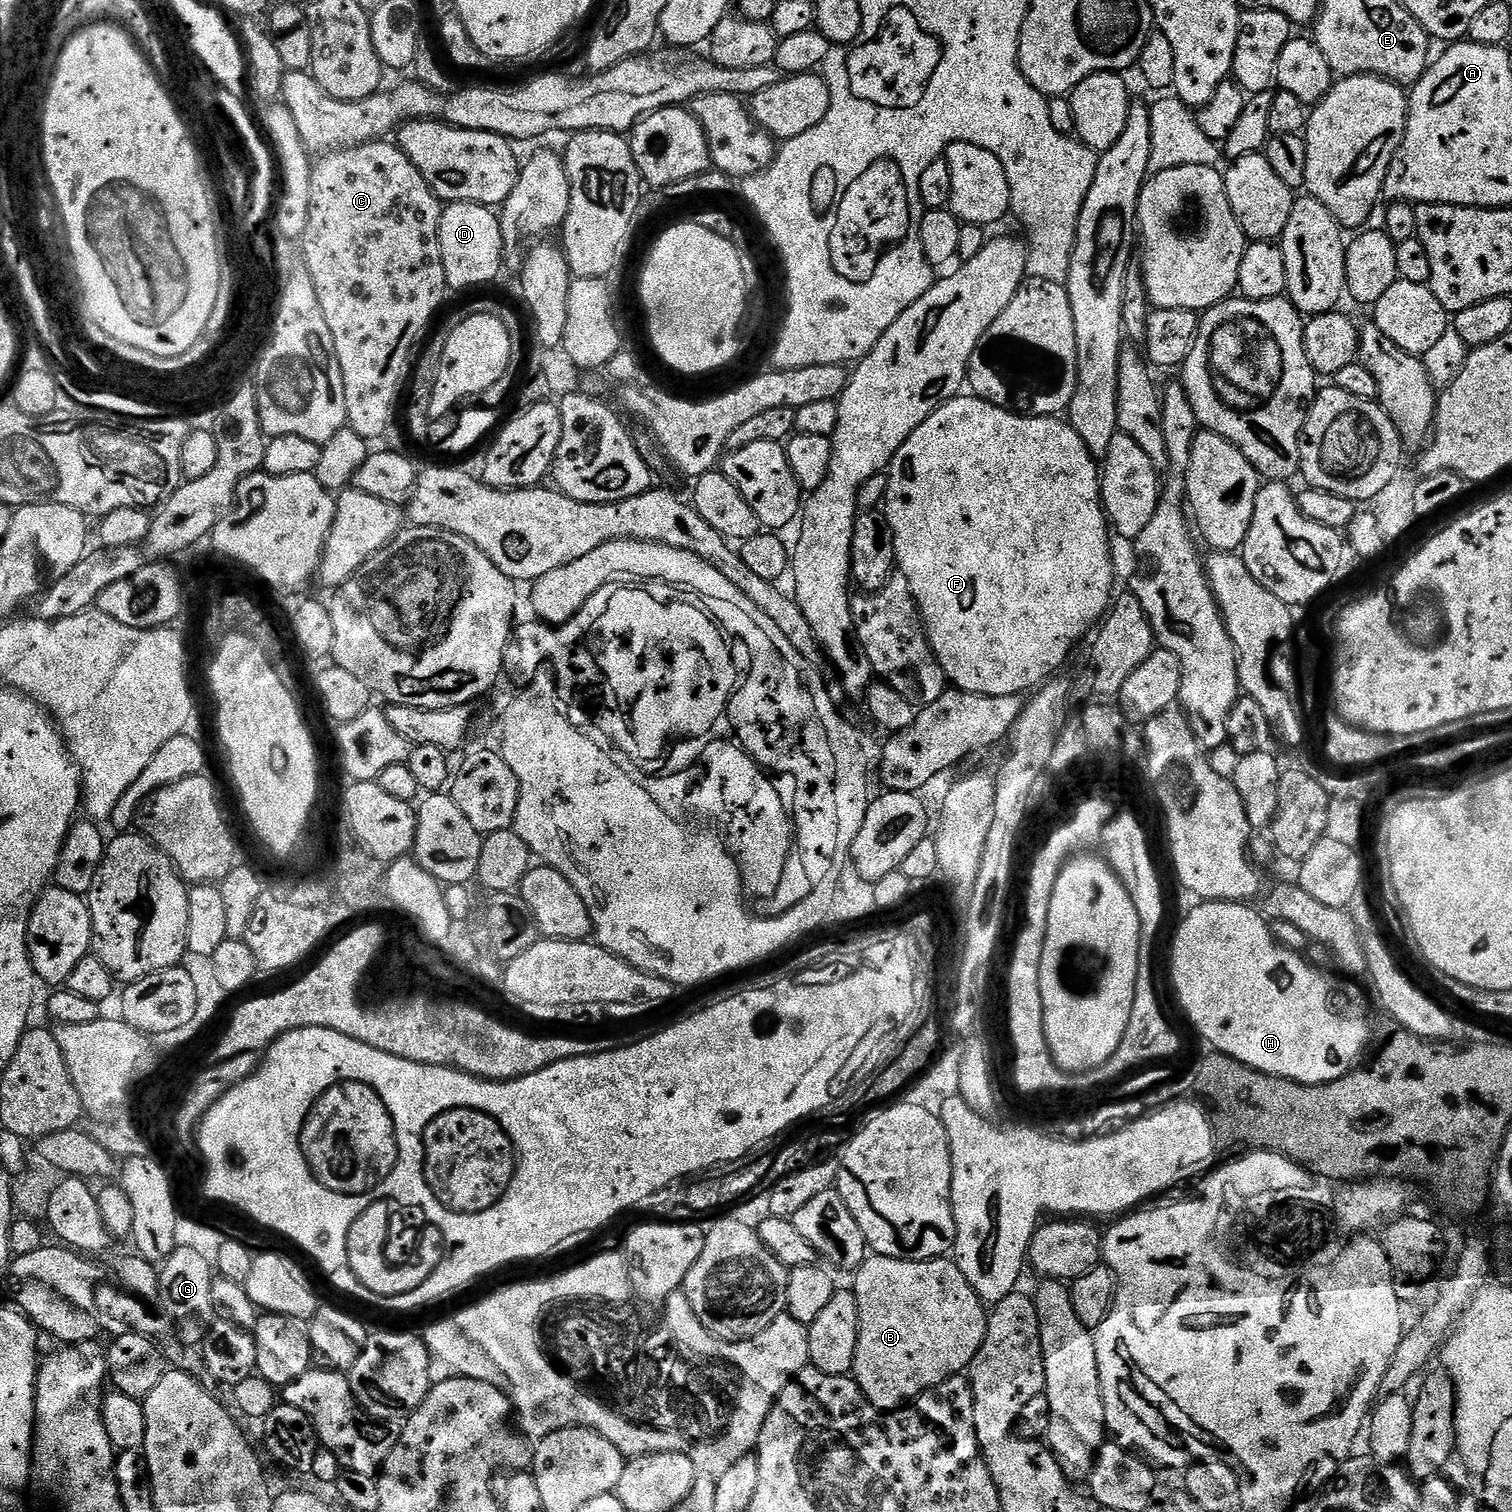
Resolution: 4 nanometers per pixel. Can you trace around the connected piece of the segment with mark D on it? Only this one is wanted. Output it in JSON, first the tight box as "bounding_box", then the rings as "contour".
{"bounding_box":[440,202,504,289],"contour":[[[452,202],[440,214],[440,249],[449,289],[480,288],[504,268],[500,217],[487,204]]]}

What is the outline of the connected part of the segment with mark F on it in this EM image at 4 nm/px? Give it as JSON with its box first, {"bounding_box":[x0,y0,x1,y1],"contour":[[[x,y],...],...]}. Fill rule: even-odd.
{"bounding_box":[882,394,1114,696],"contour":[[[960,394],[951,400],[947,400],[941,408],[934,410],[934,414],[930,414],[930,418],[926,418],[926,422],[922,422],[922,426],[918,426],[918,430],[914,430],[914,434],[910,434],[910,438],[906,438],[906,442],[902,442],[898,454],[894,454],[891,464],[886,469],[888,489],[884,495],[882,513],[885,519],[888,520],[890,530],[893,532],[894,550],[896,551],[895,567],[906,578],[906,582],[910,582],[910,590],[916,599],[916,608],[920,611],[920,618],[924,622],[924,631],[928,633],[928,641],[932,647],[932,652],[936,656],[936,661],[942,666],[945,677],[951,683],[953,680],[956,683],[953,685],[962,692],[986,694],[987,696],[1018,696],[1043,685],[1055,673],[1052,671],[1063,664],[1064,658],[1071,652],[1072,647],[1088,631],[1091,633],[1103,621],[1114,599],[1114,591],[1112,592],[1114,557],[1111,548],[1110,525],[1107,516],[1104,514],[1104,501],[1100,498],[1100,473],[1102,468],[1097,457],[1093,456],[1086,446],[1086,442],[1082,442],[1082,438],[1078,438],[1078,430],[1074,430],[1071,424],[1063,419],[1054,416],[1026,416],[1019,412],[994,406],[988,400],[982,400],[975,394],[964,395]]]}

